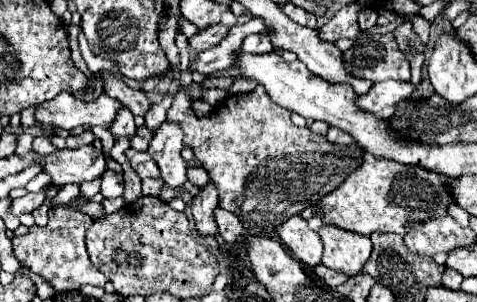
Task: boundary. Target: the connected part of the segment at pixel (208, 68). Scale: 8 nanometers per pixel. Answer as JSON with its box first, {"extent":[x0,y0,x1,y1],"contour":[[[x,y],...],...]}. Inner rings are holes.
{"extent":[189,17,271,75],"contour":[[[253,17],[245,25],[235,25],[235,27],[231,27],[229,35],[221,39],[219,45],[215,45],[213,49],[201,51],[197,55],[197,61],[193,65],[189,65],[189,69],[199,71],[203,75],[211,75],[215,71],[233,67],[233,53],[237,53],[237,49],[241,49],[241,41],[245,39],[245,35],[253,35],[253,33],[269,35],[271,29],[265,25],[265,21],[261,21],[261,17]]]}

